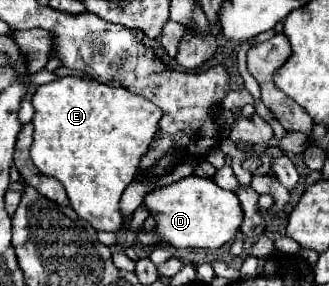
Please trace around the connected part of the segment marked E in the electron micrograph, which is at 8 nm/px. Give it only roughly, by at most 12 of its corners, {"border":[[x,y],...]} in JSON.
{"border":[[79,77],[39,85],[31,159],[117,233],[161,109]]}

